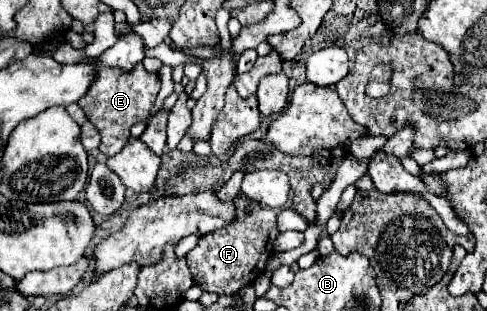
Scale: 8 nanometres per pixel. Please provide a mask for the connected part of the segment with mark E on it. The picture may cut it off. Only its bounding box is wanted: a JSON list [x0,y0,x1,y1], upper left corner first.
[77,64,161,156]

